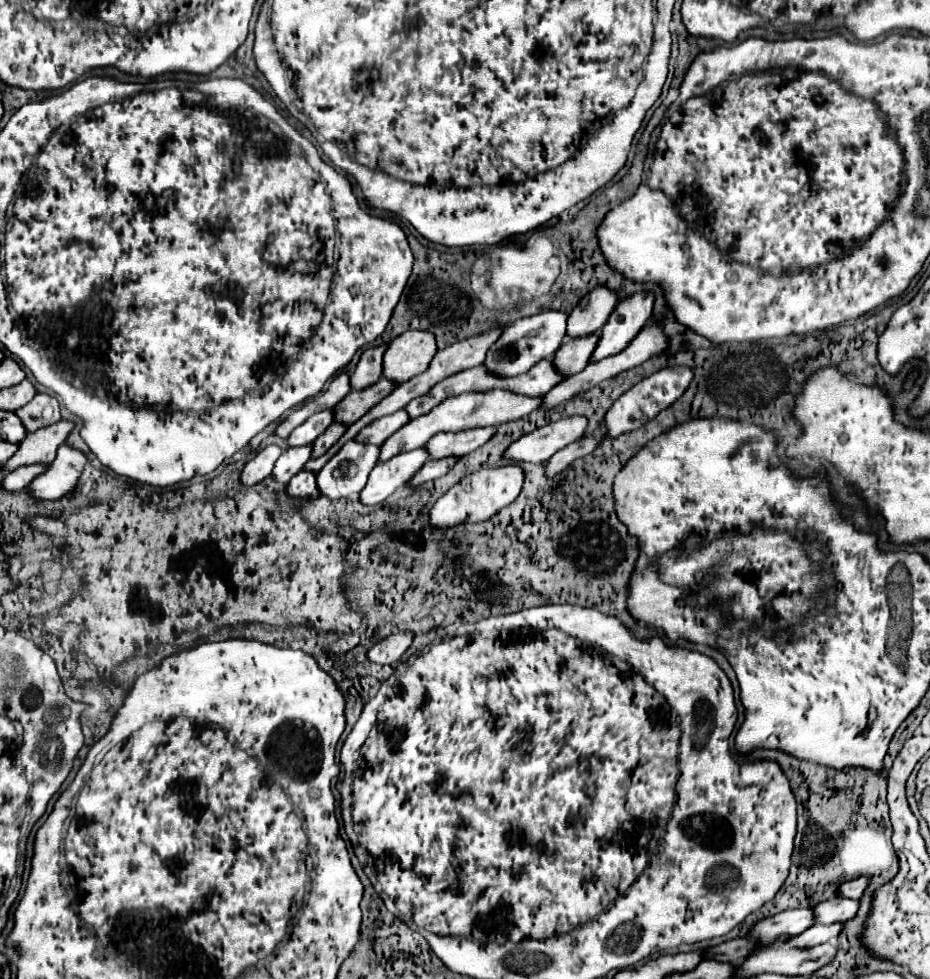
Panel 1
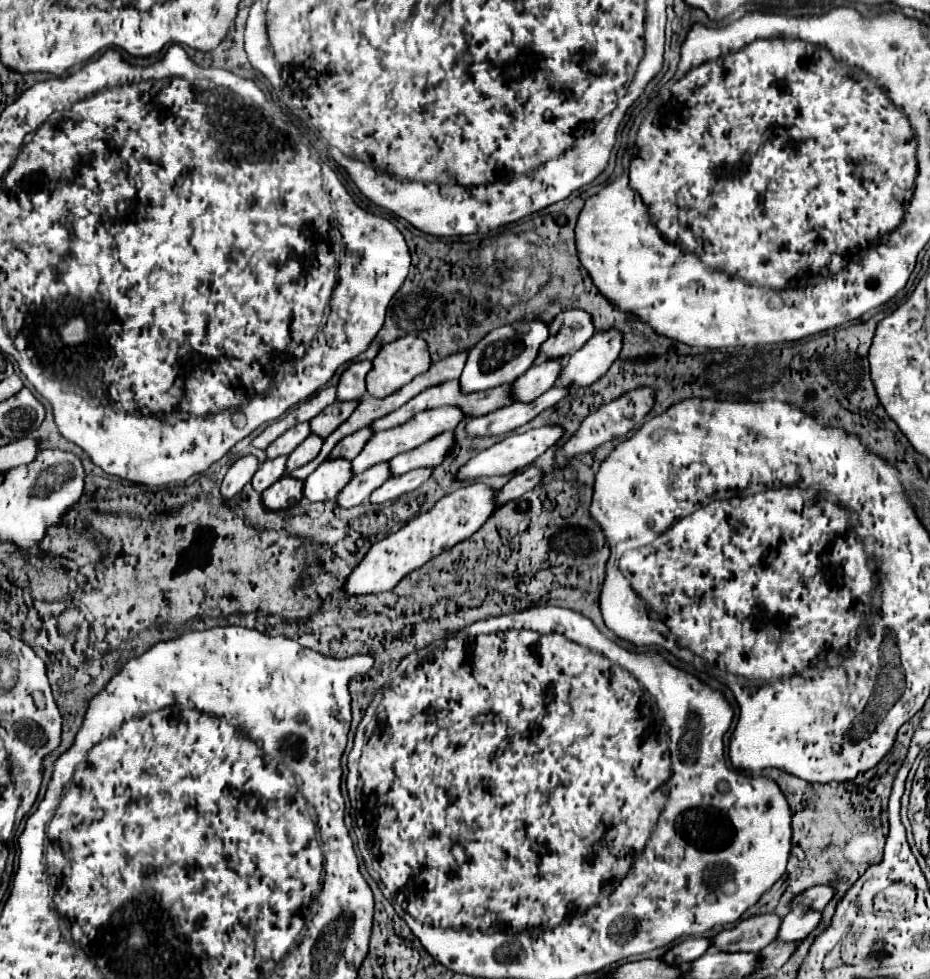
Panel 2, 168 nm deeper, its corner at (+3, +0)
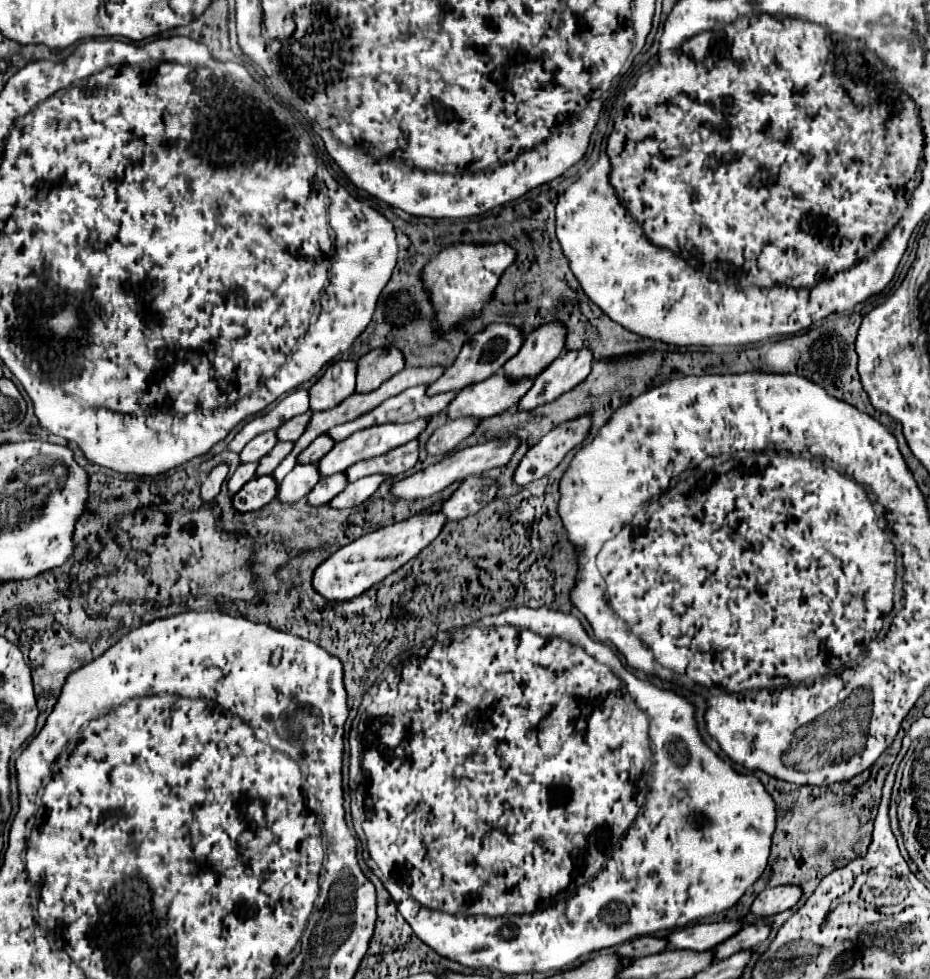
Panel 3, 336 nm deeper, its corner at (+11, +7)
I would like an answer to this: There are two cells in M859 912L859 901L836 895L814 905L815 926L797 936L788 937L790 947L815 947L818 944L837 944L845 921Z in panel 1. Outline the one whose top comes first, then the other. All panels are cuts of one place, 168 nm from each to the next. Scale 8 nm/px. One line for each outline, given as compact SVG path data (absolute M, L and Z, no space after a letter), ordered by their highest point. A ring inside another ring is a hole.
M836 895L834 898L814 905L814 916L817 924L840 923L852 920L859 912L859 901Z
M845 922L831 924L815 924L805 932L797 936L788 937L787 944L790 947L815 947L818 944L837 944L840 932L843 930Z

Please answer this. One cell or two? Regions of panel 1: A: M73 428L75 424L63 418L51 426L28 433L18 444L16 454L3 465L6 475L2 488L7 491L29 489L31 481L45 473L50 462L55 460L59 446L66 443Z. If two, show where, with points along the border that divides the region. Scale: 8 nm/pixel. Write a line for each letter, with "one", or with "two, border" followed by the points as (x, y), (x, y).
A: two, border (48, 464), (25, 464), (6, 473)

